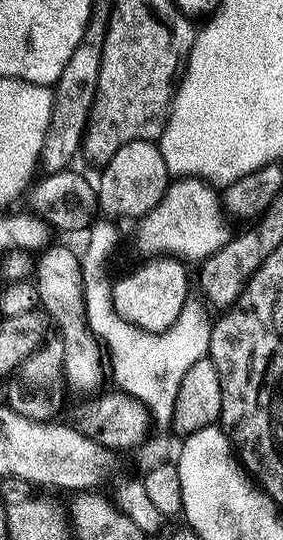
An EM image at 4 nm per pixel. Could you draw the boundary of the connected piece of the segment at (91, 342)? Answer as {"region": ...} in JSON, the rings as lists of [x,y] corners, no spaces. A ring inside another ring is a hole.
{"region":[[[60,243],[52,244],[38,254],[33,280],[39,292],[42,312],[46,313],[54,324],[55,321],[59,324],[58,336],[63,343],[63,375],[66,388],[75,393],[98,394],[104,388],[105,353],[99,337],[87,325],[87,301],[83,297],[81,263],[67,247]]]}

